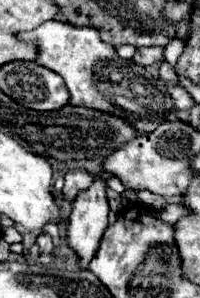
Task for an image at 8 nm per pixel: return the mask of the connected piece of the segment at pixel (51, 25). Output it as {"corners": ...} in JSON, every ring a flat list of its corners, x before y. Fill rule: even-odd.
{"corners":[[52,19,32,31,18,33,18,37,22,41,36,43,36,63,52,69,66,81,72,105,84,105,112,113,126,111,126,119,140,133,154,131,174,109,174,101,168,95,164,81,156,79,146,67,130,59,120,59,116,49,104,43,100,39,100,31,96,31,94,27,76,27,68,21],[118,101,128,101,128,105,120,107]]}

